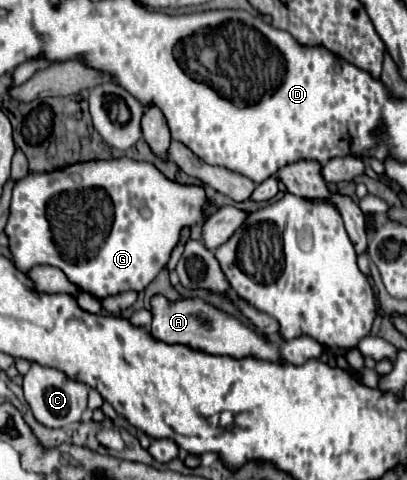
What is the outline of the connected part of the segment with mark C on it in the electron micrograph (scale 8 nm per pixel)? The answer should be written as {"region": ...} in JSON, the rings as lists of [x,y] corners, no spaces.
{"region":[[[32,363],[30,371],[24,375],[24,397],[30,405],[36,421],[40,421],[46,427],[64,427],[68,423],[80,421],[82,413],[86,411],[88,385],[68,379],[58,369],[50,369],[50,367]]]}

